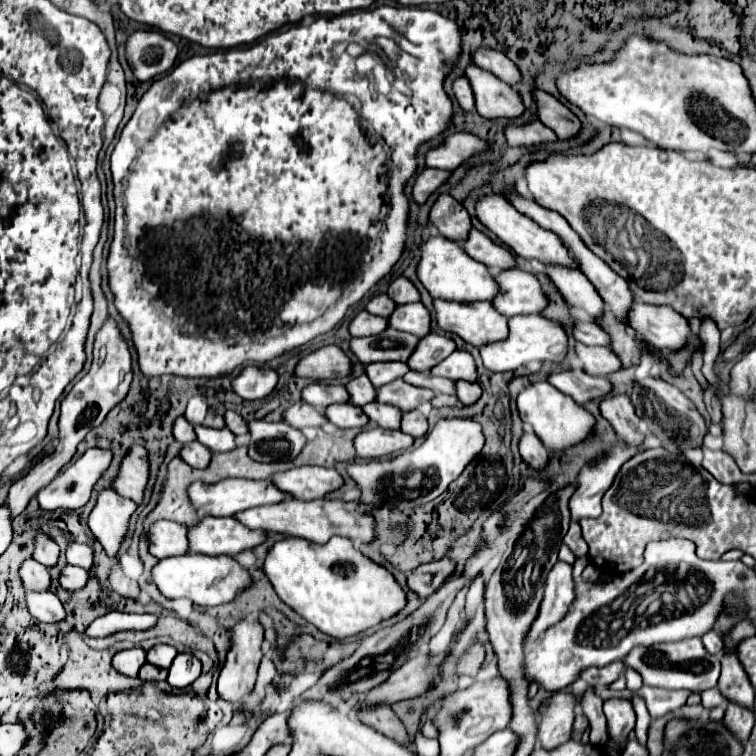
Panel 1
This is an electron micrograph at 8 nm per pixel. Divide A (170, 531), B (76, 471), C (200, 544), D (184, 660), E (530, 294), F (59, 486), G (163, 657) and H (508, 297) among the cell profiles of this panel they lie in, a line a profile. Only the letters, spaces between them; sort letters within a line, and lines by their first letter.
A
B F
C
D
E H
G

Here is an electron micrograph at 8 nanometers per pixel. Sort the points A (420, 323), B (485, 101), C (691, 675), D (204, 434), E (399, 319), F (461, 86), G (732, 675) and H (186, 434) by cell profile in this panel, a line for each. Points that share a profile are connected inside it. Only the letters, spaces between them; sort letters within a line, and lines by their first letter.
A E
B
C
D
F
G
H

